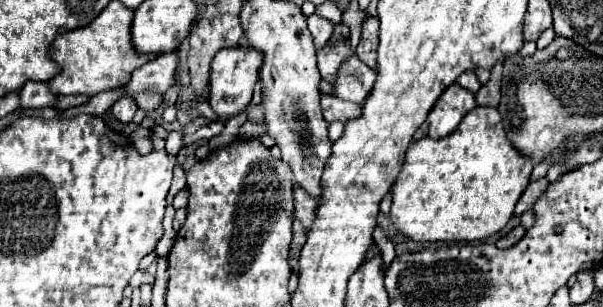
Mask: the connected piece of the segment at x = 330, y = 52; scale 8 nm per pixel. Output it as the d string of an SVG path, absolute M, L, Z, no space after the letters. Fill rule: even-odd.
M341 41L341 43L335 43L333 47L323 47L319 53L317 53L317 61L319 61L319 71L321 71L321 77L325 77L329 83L333 83L335 79L335 71L339 69L339 61L343 63L351 53L351 47Z

